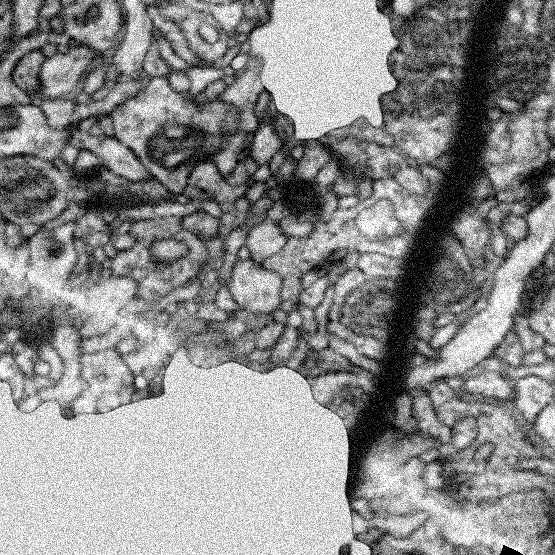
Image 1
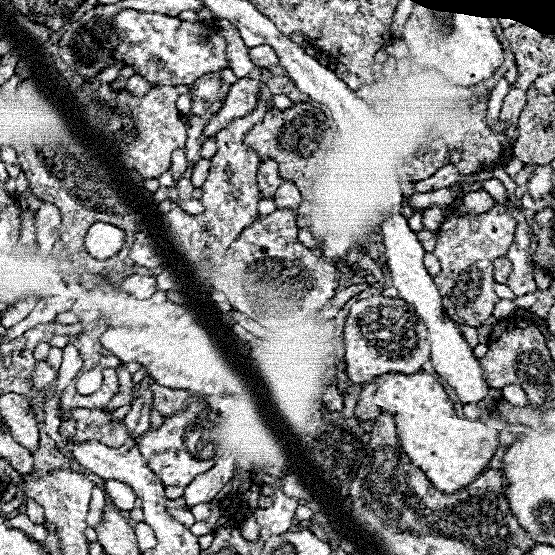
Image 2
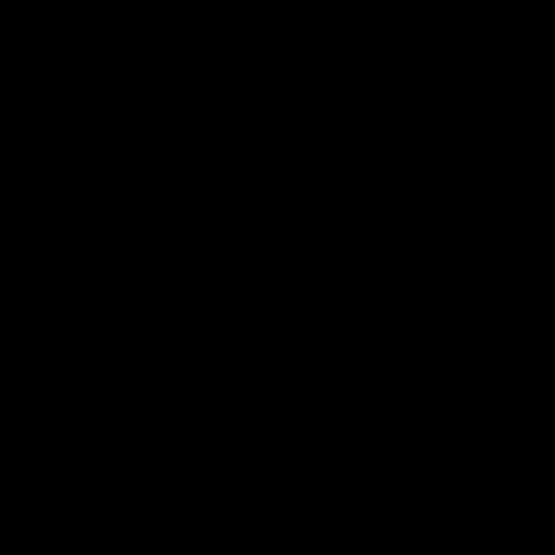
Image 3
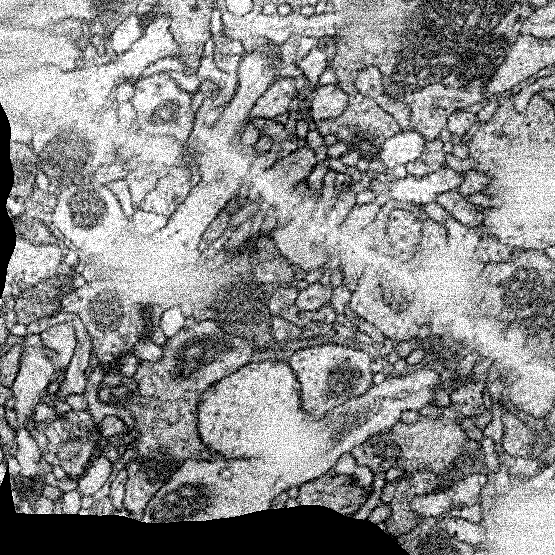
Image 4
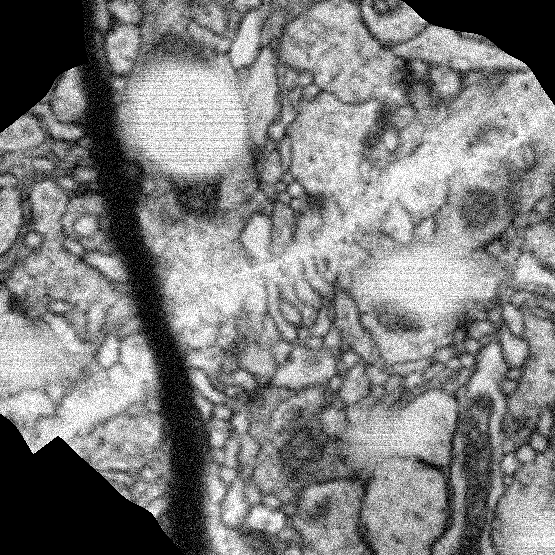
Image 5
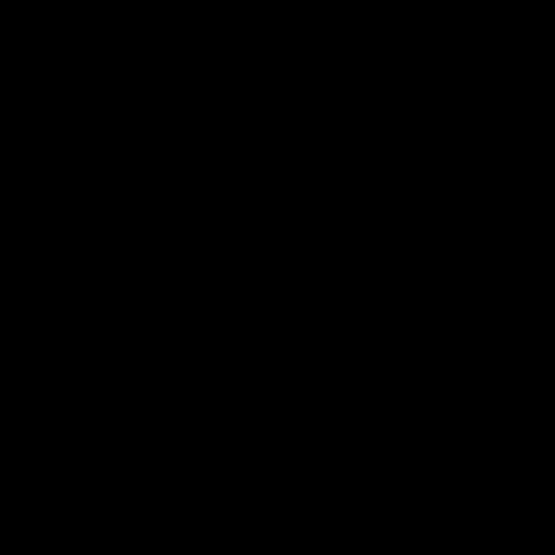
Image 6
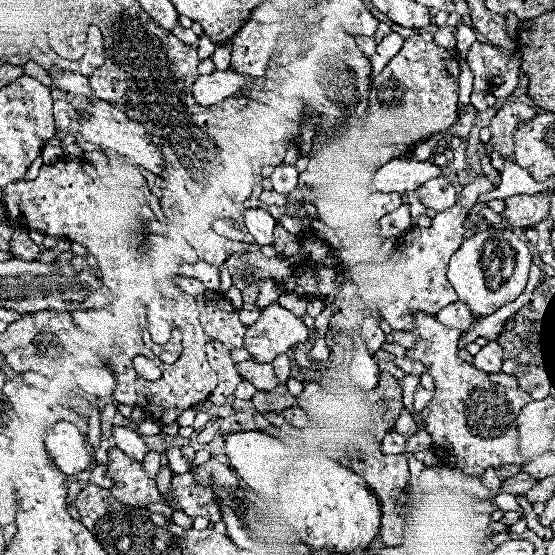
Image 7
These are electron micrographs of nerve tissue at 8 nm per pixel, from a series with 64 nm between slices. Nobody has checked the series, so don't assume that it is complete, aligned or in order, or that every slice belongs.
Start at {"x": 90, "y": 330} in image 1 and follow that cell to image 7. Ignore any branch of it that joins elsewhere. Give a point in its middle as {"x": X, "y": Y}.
{"x": 489, "y": 360}

